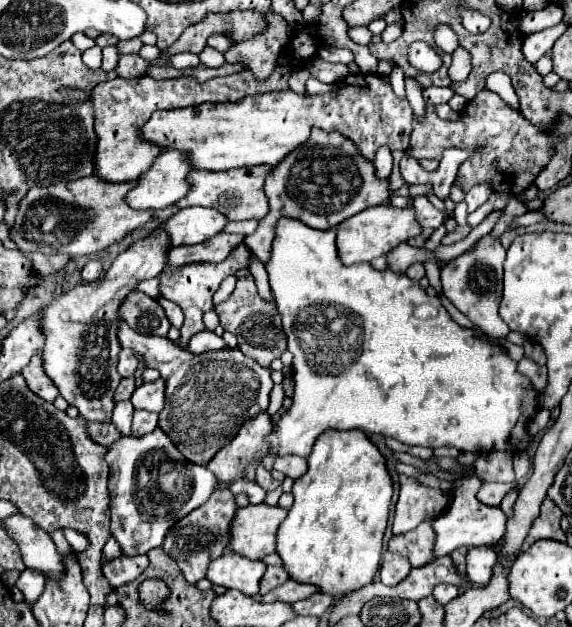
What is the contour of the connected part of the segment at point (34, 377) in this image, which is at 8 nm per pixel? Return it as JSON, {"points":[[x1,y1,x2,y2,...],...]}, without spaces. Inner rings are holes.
{"points":[[33,356,31,362,27,364,27,368,23,368,23,378,27,380,27,386,41,396,47,402,53,402,55,396,59,396,59,390,55,388,55,384,51,384,51,378,45,376,43,372,43,358,41,356]]}

